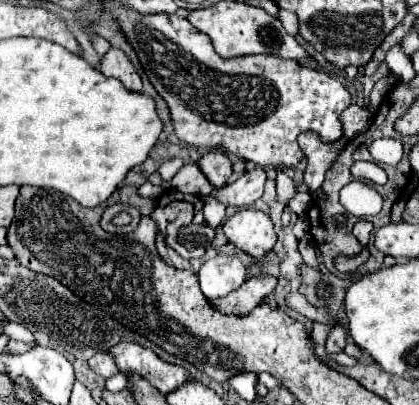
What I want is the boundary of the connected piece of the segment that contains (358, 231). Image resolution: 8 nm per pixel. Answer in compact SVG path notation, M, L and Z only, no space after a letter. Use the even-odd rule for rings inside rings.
M360 219L353 227L352 233L361 243L362 246L366 246L370 240L370 236L373 230L371 222Z

